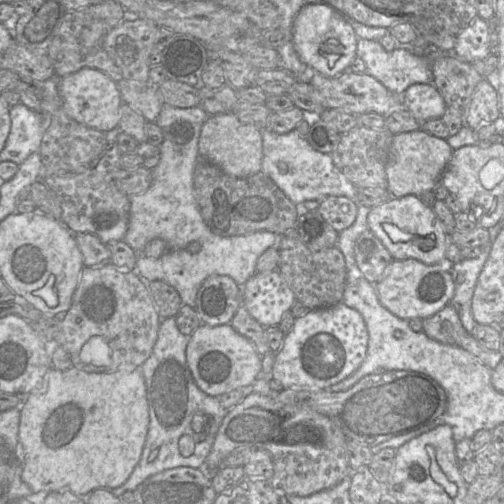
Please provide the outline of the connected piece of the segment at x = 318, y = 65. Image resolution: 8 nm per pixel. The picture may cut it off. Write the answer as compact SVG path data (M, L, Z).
M323 2L303 6L293 22L293 44L299 59L325 77L336 77L350 66L357 57L357 41L349 19Z

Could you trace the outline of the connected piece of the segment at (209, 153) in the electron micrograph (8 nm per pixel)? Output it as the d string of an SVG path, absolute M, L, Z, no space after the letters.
M233 112L209 115L199 136L199 159L212 163L231 177L244 178L260 173L263 158L262 129L240 120Z

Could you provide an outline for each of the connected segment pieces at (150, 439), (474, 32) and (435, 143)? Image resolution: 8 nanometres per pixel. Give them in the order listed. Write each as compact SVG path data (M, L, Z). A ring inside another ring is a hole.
M174 317L160 320L153 351L140 367L147 388L150 425L141 458L129 478L119 487L106 489L117 497L126 491L134 491L147 478L165 470L204 467L228 411L222 407L218 397L209 396L197 387L186 360L188 341L189 336L179 331ZM183 435L193 440L194 451L189 456L179 450L179 440Z
M476 16L470 25L456 36L455 46L447 54L468 63L490 55L487 21Z
M421 129L393 134L385 165L386 190L391 197L417 195L439 181L452 149L447 141Z

